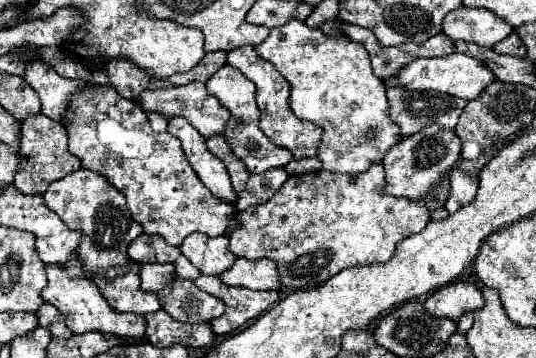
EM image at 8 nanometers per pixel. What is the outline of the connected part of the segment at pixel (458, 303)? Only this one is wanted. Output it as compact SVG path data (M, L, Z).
M459 278L429 294L423 306L431 316L447 316L451 320L459 320L459 316L463 316L469 310L477 310L483 304L485 300L481 288L475 282Z

